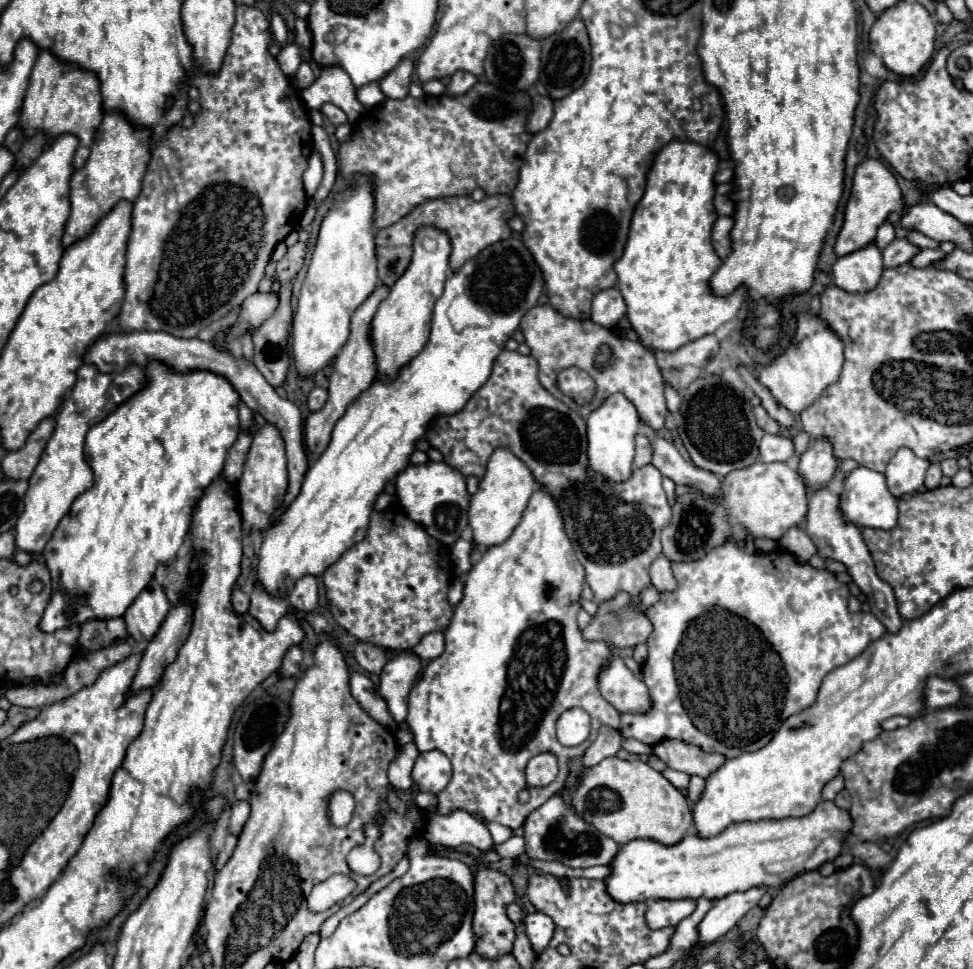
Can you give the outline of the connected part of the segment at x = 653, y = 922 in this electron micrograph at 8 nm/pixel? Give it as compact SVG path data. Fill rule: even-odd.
M648 902L646 922L652 930L676 926L680 920L694 912L694 902Z

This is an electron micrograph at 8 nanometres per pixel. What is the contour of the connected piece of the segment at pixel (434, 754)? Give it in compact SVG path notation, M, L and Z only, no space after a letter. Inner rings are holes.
M432 750L428 754L418 756L412 778L414 778L416 786L420 786L420 792L438 794L448 784L450 770L452 768L450 768L448 758L444 754L440 754L438 750Z

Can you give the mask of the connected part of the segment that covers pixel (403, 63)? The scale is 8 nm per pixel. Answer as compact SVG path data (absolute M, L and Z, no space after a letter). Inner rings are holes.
M410 58L400 60L400 64L380 80L380 88L382 88L384 96L394 98L394 100L406 98L412 72L414 72L414 62Z

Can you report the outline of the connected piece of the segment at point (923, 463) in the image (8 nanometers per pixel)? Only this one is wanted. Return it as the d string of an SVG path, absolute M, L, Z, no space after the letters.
M900 448L896 456L888 462L886 472L884 472L888 490L892 492L892 496L900 498L904 494L916 492L924 484L928 466L930 466L928 460L916 458L912 450L908 448Z

